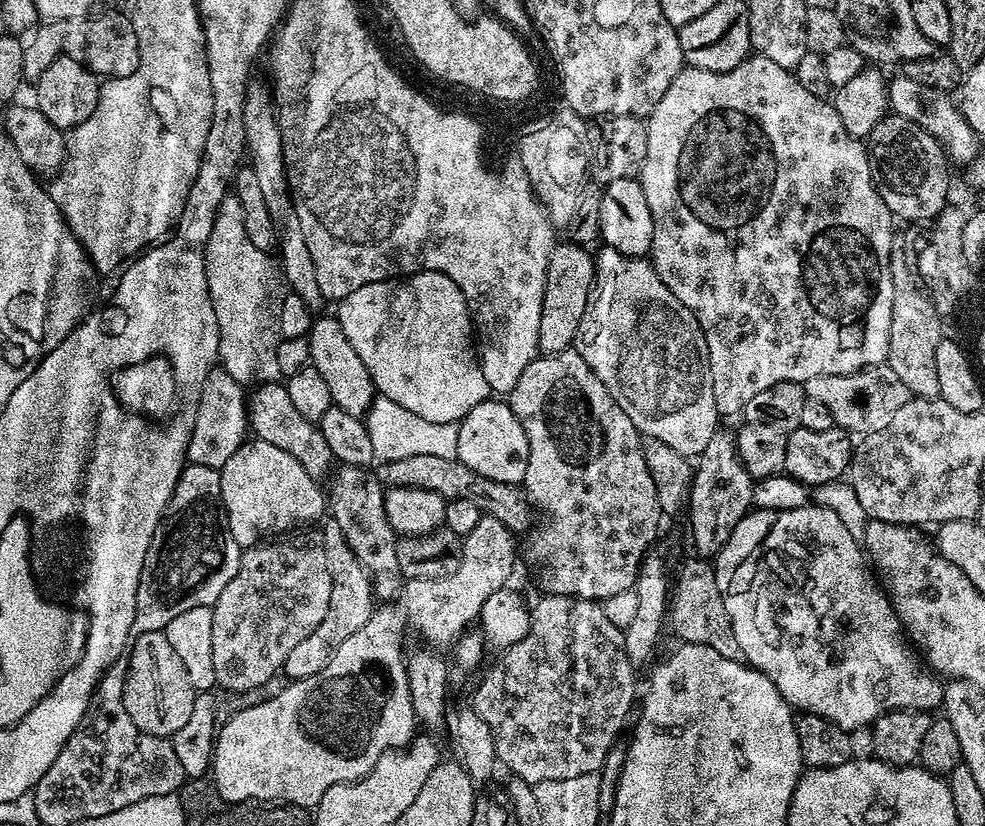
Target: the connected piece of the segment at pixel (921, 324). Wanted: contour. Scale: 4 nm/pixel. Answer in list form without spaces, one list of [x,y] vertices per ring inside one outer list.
[[[900,238],[893,239],[890,250],[890,274],[894,286],[894,310],[890,314],[890,350],[886,361],[906,382],[909,393],[913,397],[921,396],[927,400],[939,397],[938,386],[938,346],[945,339],[946,332],[940,325],[942,315],[935,308],[928,292],[922,287],[917,273],[914,271],[913,261],[908,261],[908,252]]]

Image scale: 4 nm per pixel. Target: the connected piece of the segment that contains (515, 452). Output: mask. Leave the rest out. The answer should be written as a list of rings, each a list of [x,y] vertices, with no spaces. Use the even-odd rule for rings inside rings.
[[[500,398],[483,400],[459,421],[458,427],[460,433],[457,460],[470,466],[474,474],[482,474],[482,478],[517,486],[523,485],[530,458],[530,446],[526,442],[526,430],[522,430],[522,422],[518,422],[514,410],[507,402]]]

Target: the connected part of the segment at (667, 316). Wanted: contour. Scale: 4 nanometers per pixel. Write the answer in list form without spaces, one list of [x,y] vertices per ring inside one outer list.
[[[607,246],[601,247],[601,249],[601,252],[597,251],[594,256],[596,283],[591,296],[588,297],[586,314],[582,314],[582,322],[578,326],[574,350],[586,362],[586,366],[590,366],[590,370],[594,370],[594,374],[598,374],[602,386],[606,386],[606,390],[610,390],[610,398],[614,398],[614,402],[618,402],[618,406],[622,406],[626,418],[630,418],[630,422],[634,422],[634,426],[641,434],[650,440],[666,442],[666,446],[670,446],[670,450],[683,456],[699,457],[700,452],[706,450],[710,438],[714,438],[714,434],[718,431],[719,424],[716,423],[721,423],[722,420],[719,410],[714,406],[714,378],[710,378],[710,358],[708,357],[706,338],[702,334],[702,326],[698,326],[698,318],[694,318],[691,310],[682,306],[682,302],[678,302],[678,298],[674,298],[670,286],[666,286],[666,282],[662,282],[662,278],[658,278],[655,268],[647,259],[627,256]]]

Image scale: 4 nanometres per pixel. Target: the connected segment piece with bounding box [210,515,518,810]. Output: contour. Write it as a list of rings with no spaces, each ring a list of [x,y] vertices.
[[[481,515],[478,526],[474,526],[474,530],[470,530],[470,534],[463,537],[460,549],[462,550],[462,558],[458,570],[454,570],[454,574],[446,574],[446,578],[430,578],[429,580],[404,580],[400,589],[400,595],[391,602],[384,602],[373,611],[370,622],[366,622],[366,626],[362,626],[362,630],[357,630],[354,634],[350,634],[350,638],[346,638],[346,642],[342,642],[342,646],[338,646],[338,650],[334,650],[334,658],[330,658],[330,662],[326,662],[326,666],[322,666],[322,670],[318,670],[318,674],[314,674],[310,678],[302,678],[285,683],[285,688],[281,690],[277,696],[272,696],[269,700],[264,700],[261,704],[252,704],[249,708],[244,708],[241,712],[236,712],[228,721],[219,725],[216,733],[216,747],[212,754],[212,766],[210,769],[211,779],[216,785],[218,794],[224,800],[230,802],[242,802],[243,800],[283,800],[285,804],[297,804],[299,808],[305,810],[315,809],[319,804],[322,794],[326,794],[326,790],[330,790],[330,786],[338,786],[339,784],[349,784],[355,780],[362,779],[366,774],[372,772],[372,767],[378,762],[378,758],[382,758],[382,754],[391,752],[393,748],[404,748],[412,742],[412,737],[417,735],[418,721],[414,714],[414,706],[410,698],[410,686],[408,685],[408,666],[406,663],[406,648],[404,644],[404,631],[407,628],[413,628],[418,635],[421,636],[425,645],[431,646],[437,650],[451,649],[456,641],[469,631],[468,624],[479,617],[483,603],[490,594],[496,590],[502,590],[509,587],[512,571],[516,568],[516,560],[518,564],[518,540],[512,531],[506,526],[502,526],[502,522],[498,522],[498,518],[493,516]]]

